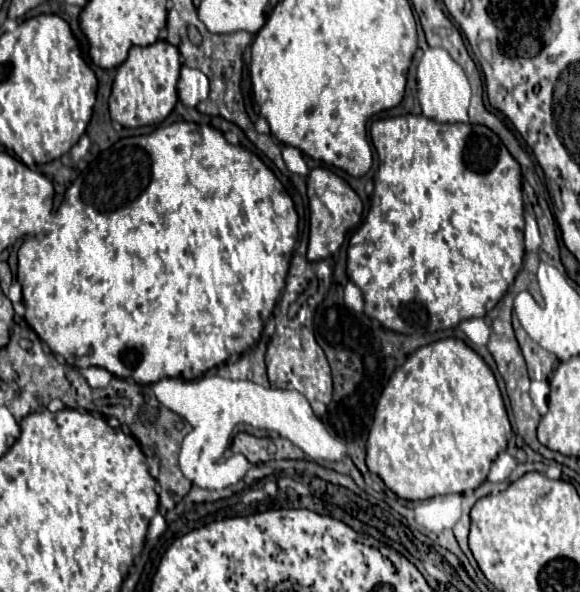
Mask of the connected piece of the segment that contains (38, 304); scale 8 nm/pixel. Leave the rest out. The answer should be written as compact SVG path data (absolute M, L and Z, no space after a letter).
M173 122L170 125L160 125L155 128L150 134L144 134L144 136L132 136L132 138L120 138L116 144L112 144L108 150L100 152L100 156L94 160L94 164L82 172L74 182L72 186L66 190L66 196L64 196L64 202L60 204L58 208L58 226L44 234L44 236L32 236L28 238L22 248L18 252L18 268L16 279L22 284L22 296L24 296L24 306L26 306L26 322L36 330L36 334L42 338L42 342L58 356L62 356L70 366L76 366L76 368L88 368L88 366L100 366L100 368L106 368L110 374L118 376L118 378L132 378L134 382L138 384L154 384L162 378L182 378L182 380L194 380L198 376L202 376L204 372L208 372L210 368L222 364L230 352L244 352L248 350L250 346L254 346L262 334L262 324L266 318L272 316L272 310L278 302L278 296L280 292L284 290L284 280L286 280L286 272L288 272L288 266L290 266L290 260L292 260L292 252L294 252L294 244L296 244L296 238L298 238L298 214L294 210L294 202L292 198L286 194L284 186L280 184L280 180L272 174L272 170L252 152L240 148L240 146L232 146L224 140L222 132L218 132L216 128L208 124L196 124L196 122Z

